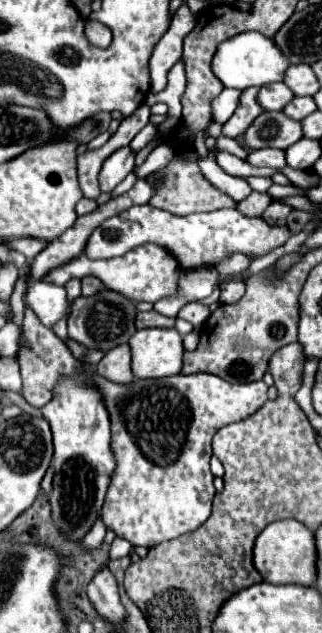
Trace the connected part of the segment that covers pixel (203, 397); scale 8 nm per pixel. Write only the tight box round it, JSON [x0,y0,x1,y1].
[95,374,267,548]

